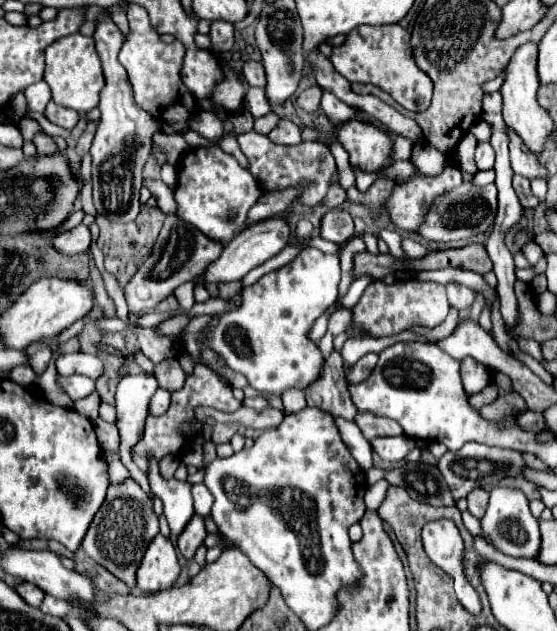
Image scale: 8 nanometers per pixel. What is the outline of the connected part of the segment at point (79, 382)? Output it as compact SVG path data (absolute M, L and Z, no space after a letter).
M57 375L57 383L73 401L87 397L95 389L95 381L85 375Z

